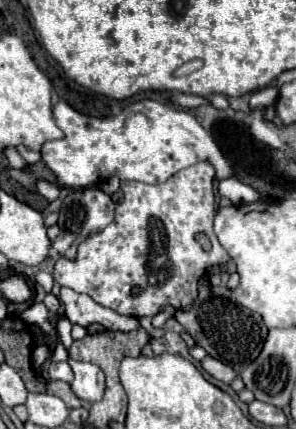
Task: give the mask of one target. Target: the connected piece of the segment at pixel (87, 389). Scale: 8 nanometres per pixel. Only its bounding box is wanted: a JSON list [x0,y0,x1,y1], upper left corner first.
[69,360,105,402]

